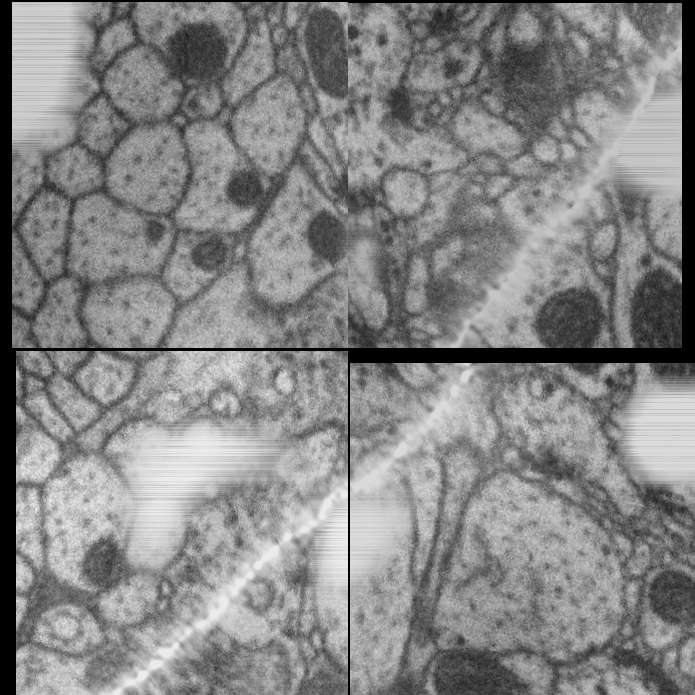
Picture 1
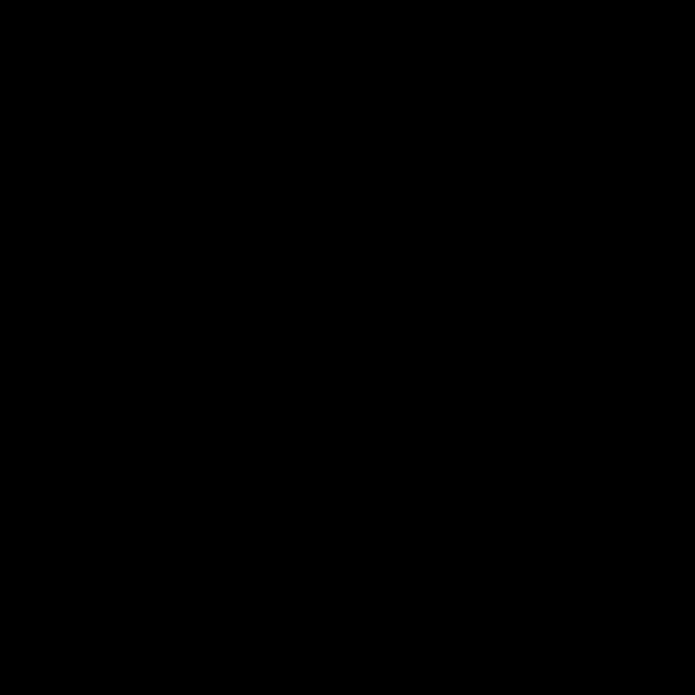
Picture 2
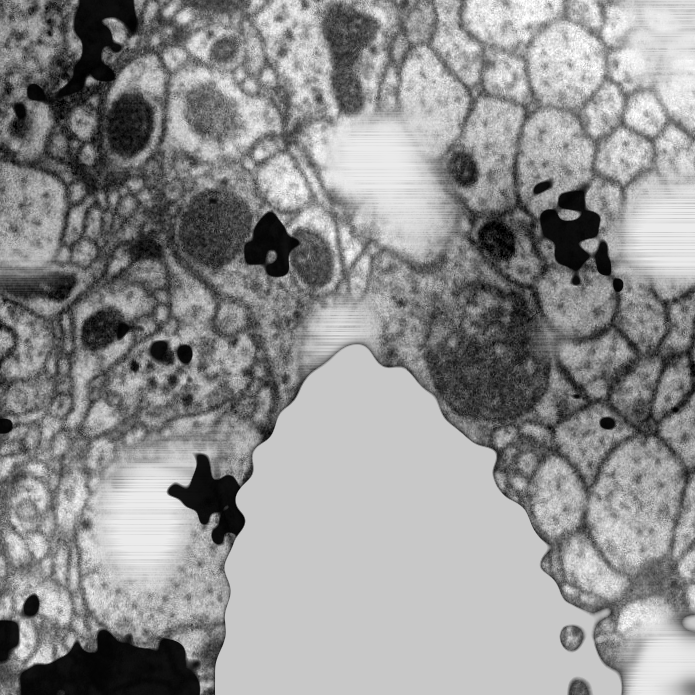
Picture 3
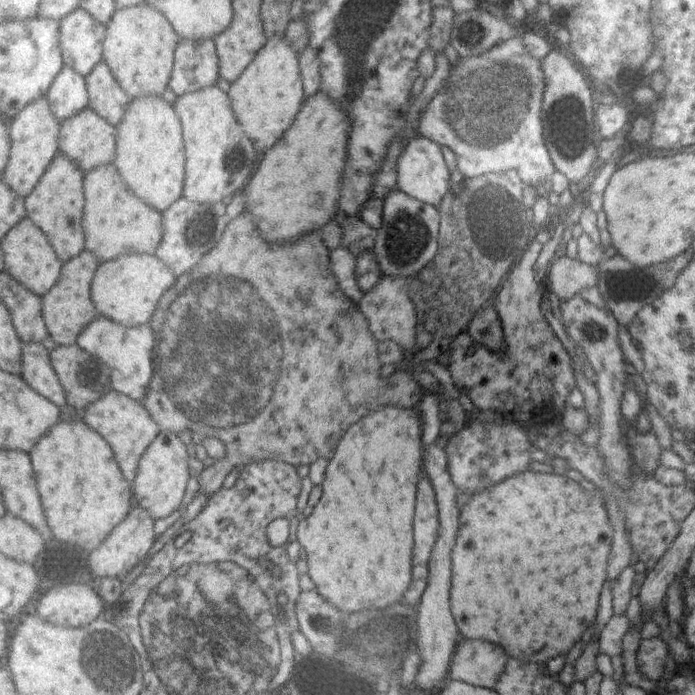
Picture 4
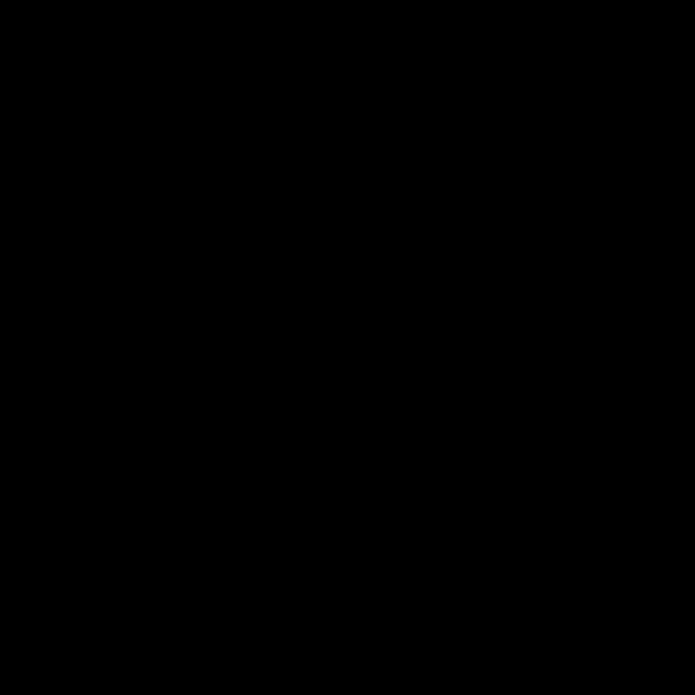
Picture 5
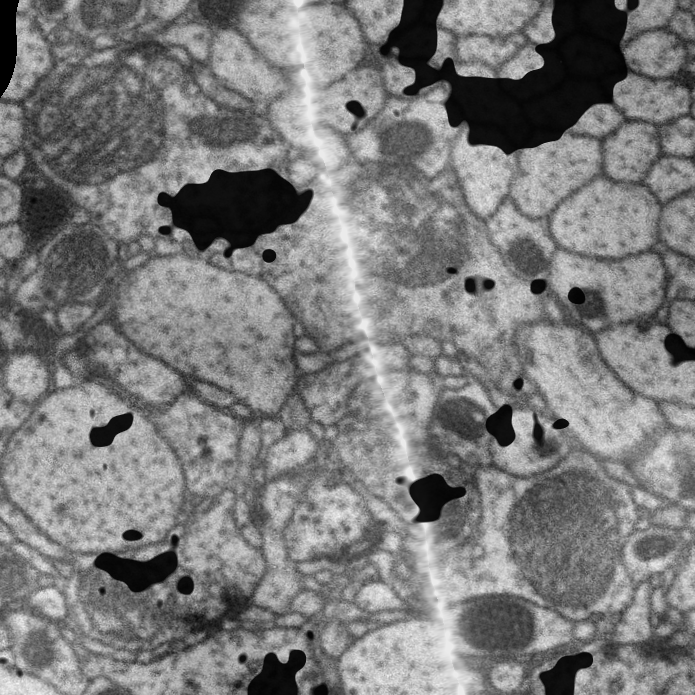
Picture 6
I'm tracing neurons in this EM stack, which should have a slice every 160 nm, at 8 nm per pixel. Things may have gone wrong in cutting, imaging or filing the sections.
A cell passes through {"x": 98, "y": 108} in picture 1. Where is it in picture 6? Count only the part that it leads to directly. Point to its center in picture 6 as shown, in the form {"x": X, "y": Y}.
{"x": 669, "y": 177}

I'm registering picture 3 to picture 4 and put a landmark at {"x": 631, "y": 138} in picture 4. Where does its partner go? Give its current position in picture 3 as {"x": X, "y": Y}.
{"x": 57, "y": 142}

